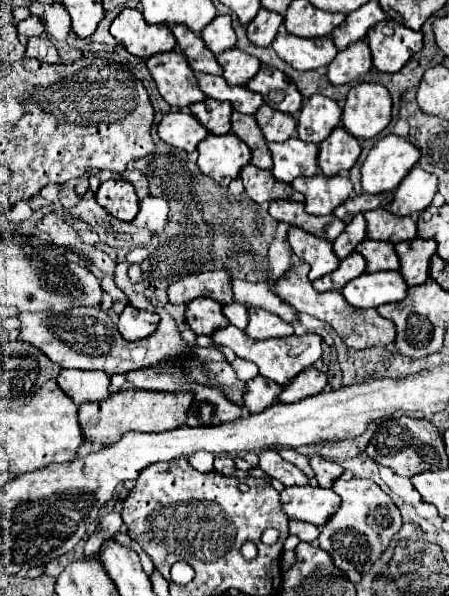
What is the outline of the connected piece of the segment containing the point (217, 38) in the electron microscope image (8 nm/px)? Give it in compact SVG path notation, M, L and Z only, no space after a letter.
M216 16L212 20L210 26L206 26L206 30L202 32L202 40L206 42L206 46L218 56L230 48L234 48L236 44L236 34L232 30L232 22L230 16Z

